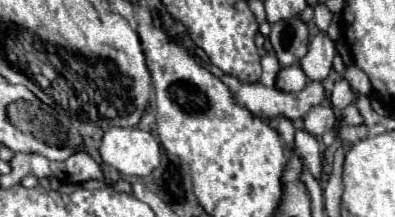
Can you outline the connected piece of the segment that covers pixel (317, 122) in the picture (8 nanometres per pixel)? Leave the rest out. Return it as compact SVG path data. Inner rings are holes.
M315 105L305 117L305 131L309 131L315 137L321 137L323 133L331 131L335 127L335 113L329 105Z

